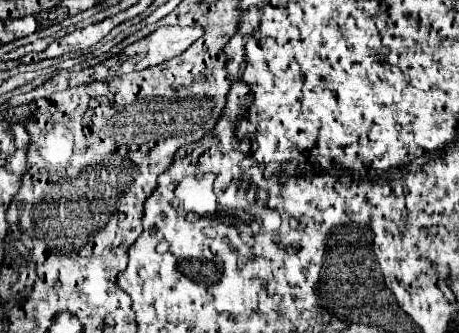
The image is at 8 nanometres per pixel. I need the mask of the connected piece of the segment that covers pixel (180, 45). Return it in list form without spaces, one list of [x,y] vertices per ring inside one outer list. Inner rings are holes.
[[[160,26],[146,38],[130,44],[120,54],[120,60],[126,70],[144,70],[182,54],[200,36],[200,26]]]

